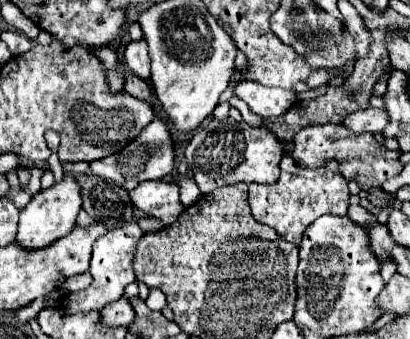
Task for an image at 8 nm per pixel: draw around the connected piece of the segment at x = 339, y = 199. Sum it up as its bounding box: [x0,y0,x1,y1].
[249,165,349,243]

